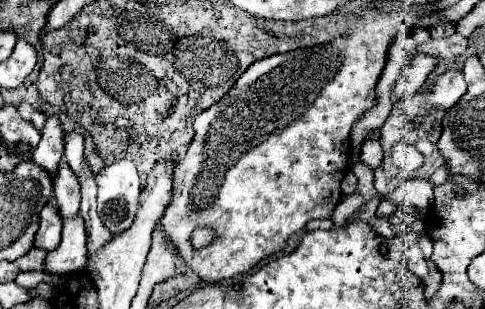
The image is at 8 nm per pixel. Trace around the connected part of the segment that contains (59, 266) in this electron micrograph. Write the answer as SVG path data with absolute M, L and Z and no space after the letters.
M81 215L63 219L63 239L57 249L47 253L45 267L49 273L73 273L85 269L87 263L87 233Z

